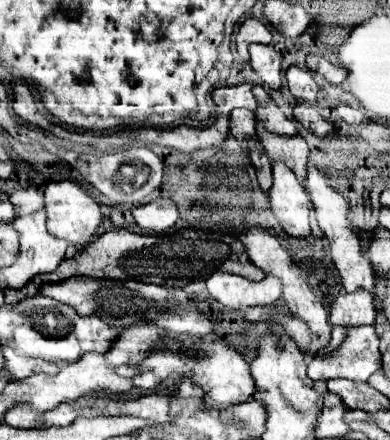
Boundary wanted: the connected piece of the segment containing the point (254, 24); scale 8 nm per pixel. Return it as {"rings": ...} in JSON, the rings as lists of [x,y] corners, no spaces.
{"rings":[[[249,18],[249,20],[245,20],[245,22],[241,24],[241,28],[239,28],[239,32],[237,32],[237,52],[241,54],[243,60],[249,58],[247,48],[249,48],[249,44],[253,44],[253,42],[269,44],[269,42],[271,42],[271,28],[269,28],[265,22],[261,22],[261,20]]]}

